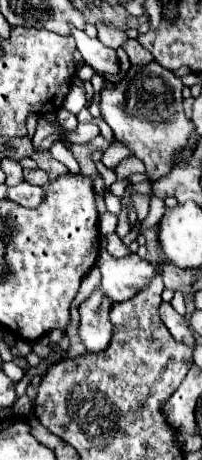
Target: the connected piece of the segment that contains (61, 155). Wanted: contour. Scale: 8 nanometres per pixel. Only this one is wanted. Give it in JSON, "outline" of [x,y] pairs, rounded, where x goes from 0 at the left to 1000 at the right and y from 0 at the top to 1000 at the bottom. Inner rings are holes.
{"outline":[[[267,309],[243,330],[262,343],[312,354],[351,376],[386,378],[396,374],[386,352],[361,341],[351,326],[337,324],[312,309]]]}

